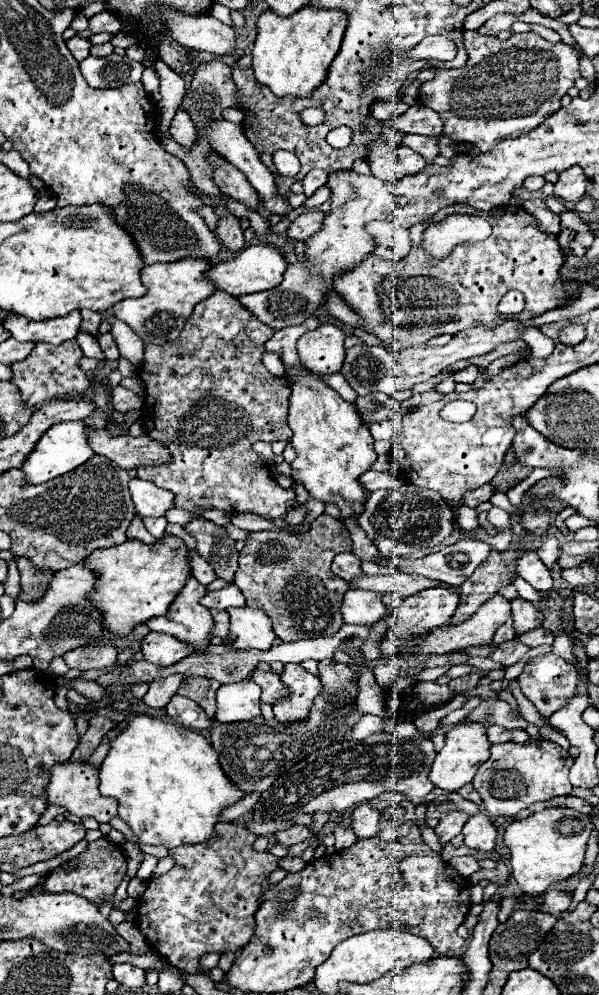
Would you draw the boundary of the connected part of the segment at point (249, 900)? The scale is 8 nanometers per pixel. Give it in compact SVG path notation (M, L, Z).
M219 822L211 840L205 840L203 844L185 844L173 848L171 856L175 858L175 866L167 874L161 874L147 882L147 890L139 898L137 924L147 942L173 966L189 974L199 974L199 958L203 954L235 952L249 942L255 928L253 916L261 904L263 882L273 870L279 868L279 858L275 858L271 852L259 854L253 850L255 838L257 836L251 834L243 822Z

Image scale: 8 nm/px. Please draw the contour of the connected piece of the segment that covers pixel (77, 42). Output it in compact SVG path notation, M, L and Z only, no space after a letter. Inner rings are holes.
M73 36L73 38L67 42L67 46L69 46L71 54L75 56L75 60L77 60L77 62L81 62L81 60L85 60L85 58L89 56L91 42L89 42L87 38L83 38L83 36Z

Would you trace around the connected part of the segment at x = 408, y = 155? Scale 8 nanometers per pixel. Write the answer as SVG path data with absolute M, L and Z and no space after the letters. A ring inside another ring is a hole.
M385 134L369 144L367 160L371 166L371 174L385 182L397 182L403 176L415 174L427 166L423 156L415 154L405 144L391 146Z

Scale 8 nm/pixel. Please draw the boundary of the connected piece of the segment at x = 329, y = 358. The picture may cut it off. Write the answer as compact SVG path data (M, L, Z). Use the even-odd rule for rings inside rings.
M321 324L319 328L303 334L297 342L301 364L319 374L339 372L345 360L343 340L345 332L333 324Z

